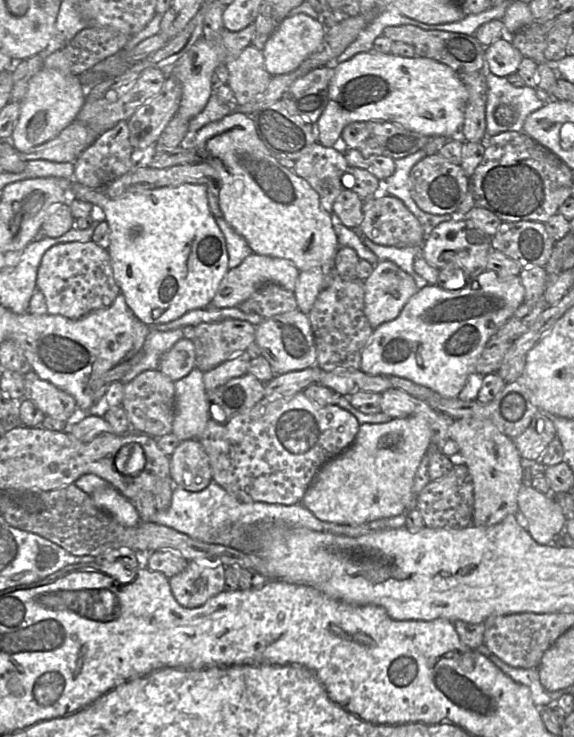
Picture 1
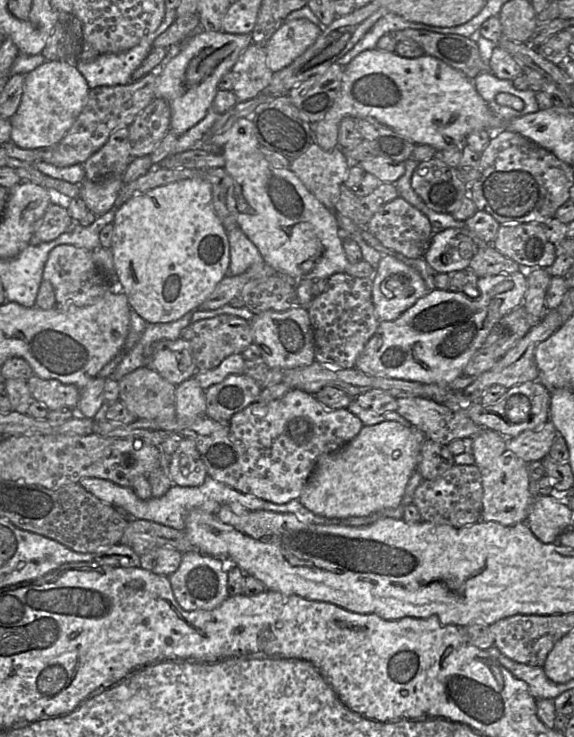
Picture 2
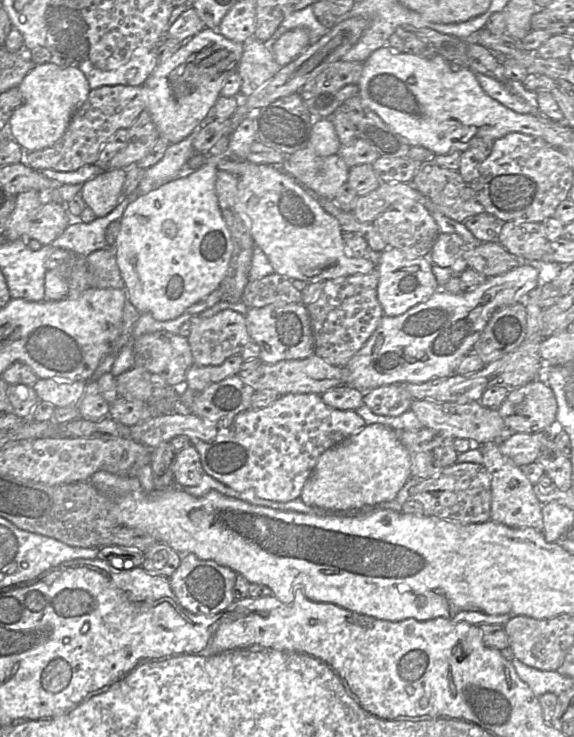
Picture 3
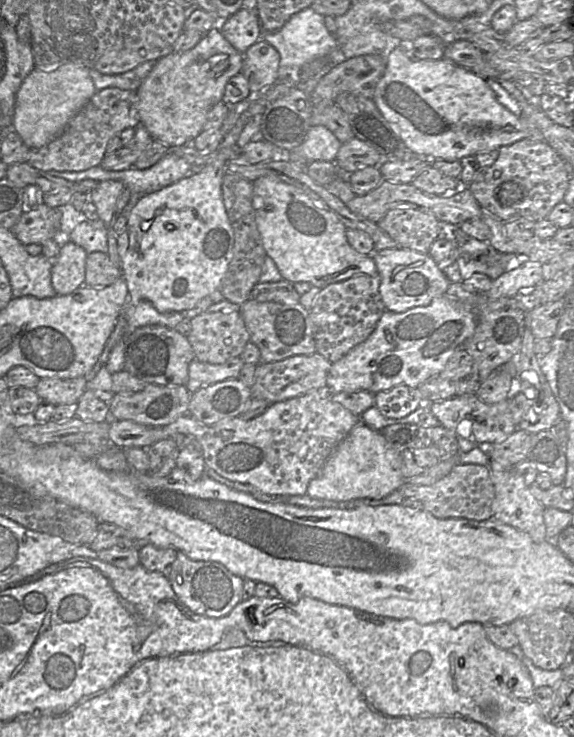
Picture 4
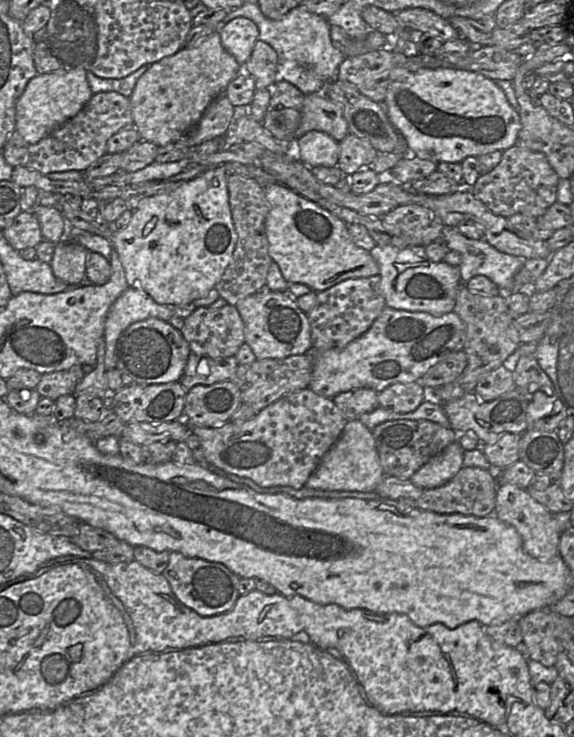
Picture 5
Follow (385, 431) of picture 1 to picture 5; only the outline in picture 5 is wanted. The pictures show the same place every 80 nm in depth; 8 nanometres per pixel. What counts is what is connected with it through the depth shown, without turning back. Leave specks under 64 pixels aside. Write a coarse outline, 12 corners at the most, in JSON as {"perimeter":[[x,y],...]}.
{"perimeter":[[347,421],[305,486],[374,492],[385,477],[372,431]]}

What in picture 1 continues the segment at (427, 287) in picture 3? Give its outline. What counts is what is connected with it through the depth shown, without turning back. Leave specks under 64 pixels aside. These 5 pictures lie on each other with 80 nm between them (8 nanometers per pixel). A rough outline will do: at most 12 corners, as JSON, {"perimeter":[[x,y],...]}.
{"perimeter":[[381,260],[364,280],[371,327],[399,316],[418,291]]}

